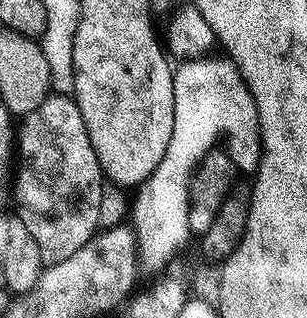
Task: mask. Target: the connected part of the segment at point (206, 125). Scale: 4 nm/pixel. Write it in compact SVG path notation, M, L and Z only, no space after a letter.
M214 55L183 59L174 66L173 72L173 135L169 139L169 147L165 155L161 155L161 163L153 167L153 175L138 186L136 197L130 206L129 215L133 220L135 241L139 245L139 268L145 274L159 275L172 264L175 252L192 236L189 227L189 191L191 177L203 161L204 155L210 153L221 142L222 148L233 159L236 170L240 174L254 175L259 172L259 160L263 154L263 144L259 134L259 112L255 106L249 87L243 82L238 69L226 60L219 60Z

